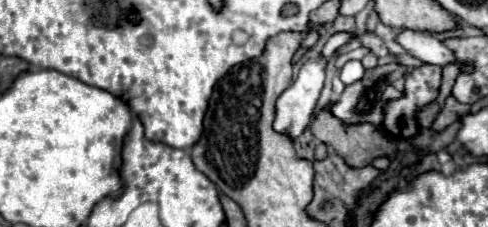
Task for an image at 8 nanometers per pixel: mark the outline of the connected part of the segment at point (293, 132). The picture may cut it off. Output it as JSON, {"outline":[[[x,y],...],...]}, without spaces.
{"outline":[[[347,31],[333,33],[333,35],[327,39],[327,43],[323,45],[319,57],[315,57],[315,59],[307,59],[307,61],[301,65],[299,75],[297,75],[297,79],[293,81],[293,85],[291,85],[287,91],[283,91],[281,97],[277,99],[277,117],[275,117],[275,123],[273,123],[275,131],[279,131],[279,133],[287,133],[287,135],[291,135],[291,139],[295,139],[297,135],[303,133],[303,129],[305,129],[305,127],[309,125],[309,121],[311,121],[315,103],[317,103],[319,93],[321,93],[321,89],[323,89],[323,81],[325,81],[325,65],[327,65],[327,61],[333,57],[333,53],[335,53],[339,47],[343,47],[343,45],[349,43],[351,39],[353,39],[353,35],[347,33]]]}

